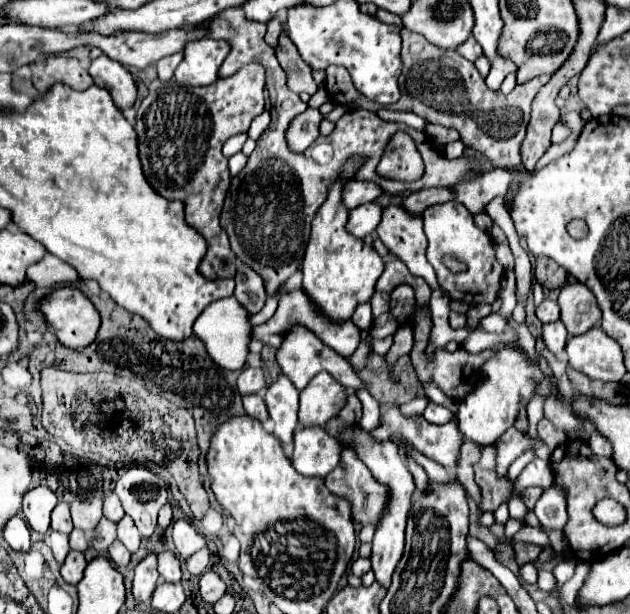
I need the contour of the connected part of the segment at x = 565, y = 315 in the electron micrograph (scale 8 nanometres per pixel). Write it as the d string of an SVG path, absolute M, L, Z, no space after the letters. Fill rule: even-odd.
M567 283L559 293L561 321L567 327L569 335L581 335L593 329L601 321L601 309L593 293L581 283Z

